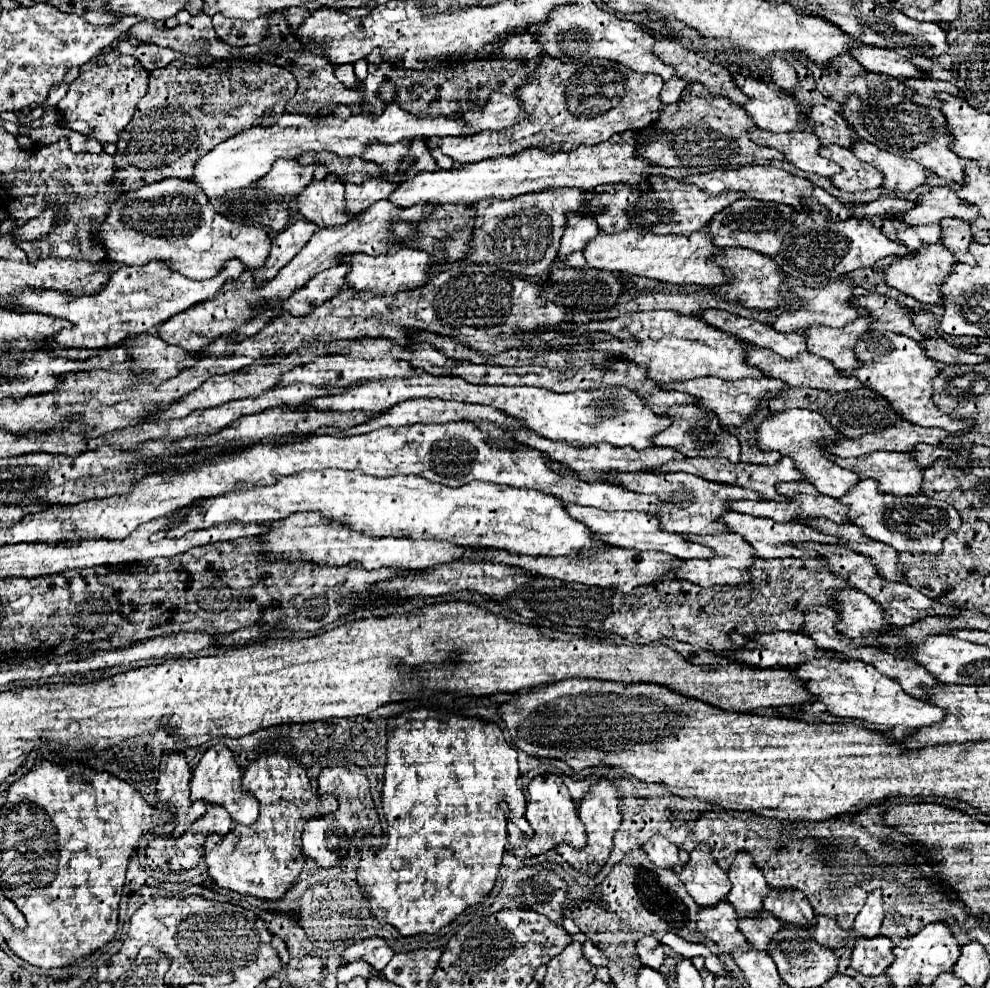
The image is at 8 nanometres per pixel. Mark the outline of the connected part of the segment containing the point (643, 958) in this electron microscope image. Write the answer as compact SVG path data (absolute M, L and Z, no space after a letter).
M644 934L636 942L636 952L640 956L640 962L650 966L650 968L654 968L654 970L658 970L660 964L664 962L664 952L660 948L660 942L654 936L650 936L650 934Z

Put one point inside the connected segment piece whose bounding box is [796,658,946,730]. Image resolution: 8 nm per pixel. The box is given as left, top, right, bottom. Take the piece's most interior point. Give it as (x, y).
(852, 688)

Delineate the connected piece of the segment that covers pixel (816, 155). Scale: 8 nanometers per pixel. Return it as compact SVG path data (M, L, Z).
M754 128L750 132L750 140L754 140L760 146L770 146L788 156L788 160L798 166L800 170L814 172L818 176L834 176L842 172L838 164L832 160L826 160L820 156L820 138L814 136L814 132L788 132L788 134L774 134L768 130Z

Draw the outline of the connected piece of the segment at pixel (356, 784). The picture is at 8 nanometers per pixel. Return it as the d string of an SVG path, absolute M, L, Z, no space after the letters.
M342 760L340 766L326 766L322 768L320 776L318 776L318 792L320 794L334 794L338 800L338 810L326 816L318 816L318 818L310 818L306 822L306 828L302 832L302 846L304 846L304 854L314 858L320 866L328 868L330 864L336 864L336 834L348 834L352 836L354 832L362 832L362 834L380 834L381 819L379 818L370 794L370 782L364 776L364 768L358 764L352 764L348 760Z

